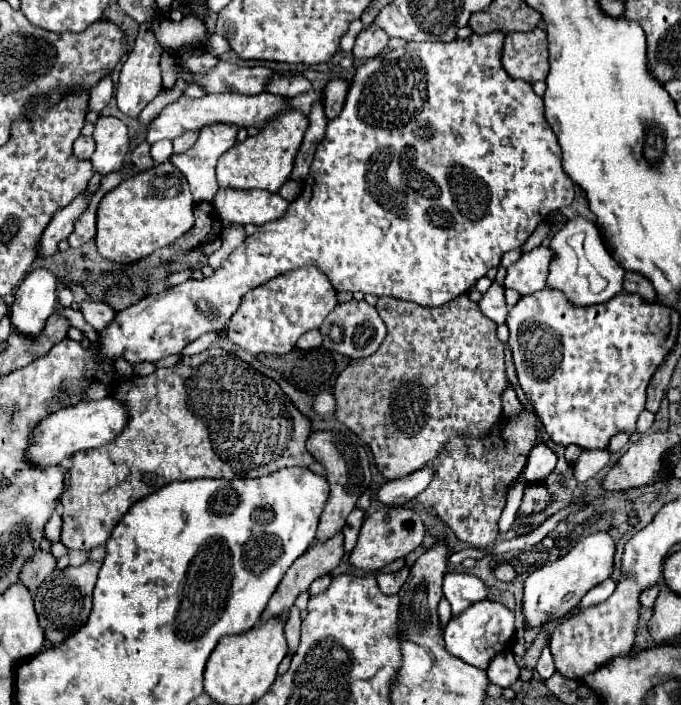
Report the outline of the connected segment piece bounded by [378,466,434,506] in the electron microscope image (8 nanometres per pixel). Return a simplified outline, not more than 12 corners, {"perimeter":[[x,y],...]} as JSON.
{"perimeter":[[434,468],[382,484],[378,500],[408,504],[430,484]]}

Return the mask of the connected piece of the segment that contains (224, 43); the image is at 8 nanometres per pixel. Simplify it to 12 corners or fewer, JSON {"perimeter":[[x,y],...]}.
{"perimeter":[[220,34],[210,36],[208,46],[214,56],[230,50],[228,40]]}

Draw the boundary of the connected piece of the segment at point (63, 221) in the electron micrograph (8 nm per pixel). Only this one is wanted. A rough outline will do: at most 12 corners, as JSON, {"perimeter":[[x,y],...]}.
{"perimeter":[[82,192],[54,214],[42,234],[40,256],[58,252],[94,192]]}

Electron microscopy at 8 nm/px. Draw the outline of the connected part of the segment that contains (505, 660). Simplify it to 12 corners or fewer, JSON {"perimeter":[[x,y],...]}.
{"perimeter":[[510,650],[498,654],[486,672],[490,682],[510,688],[520,668]]}

